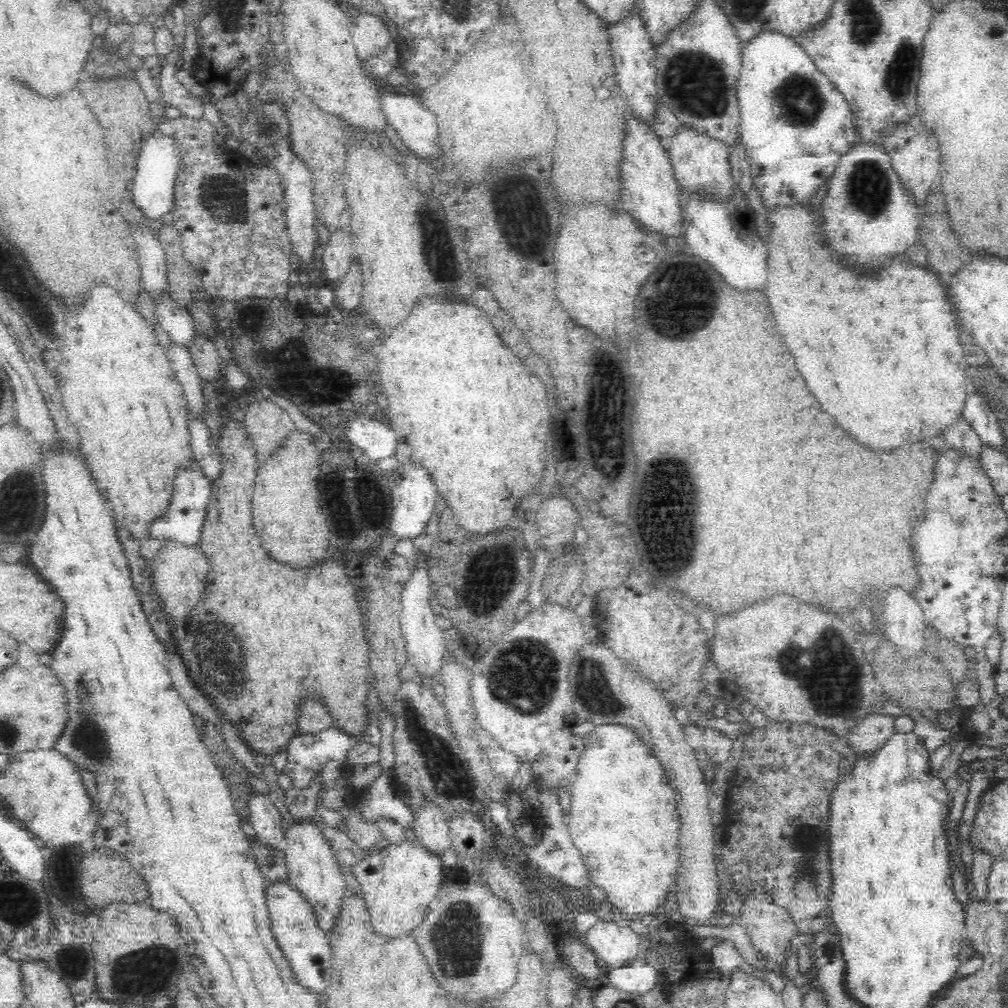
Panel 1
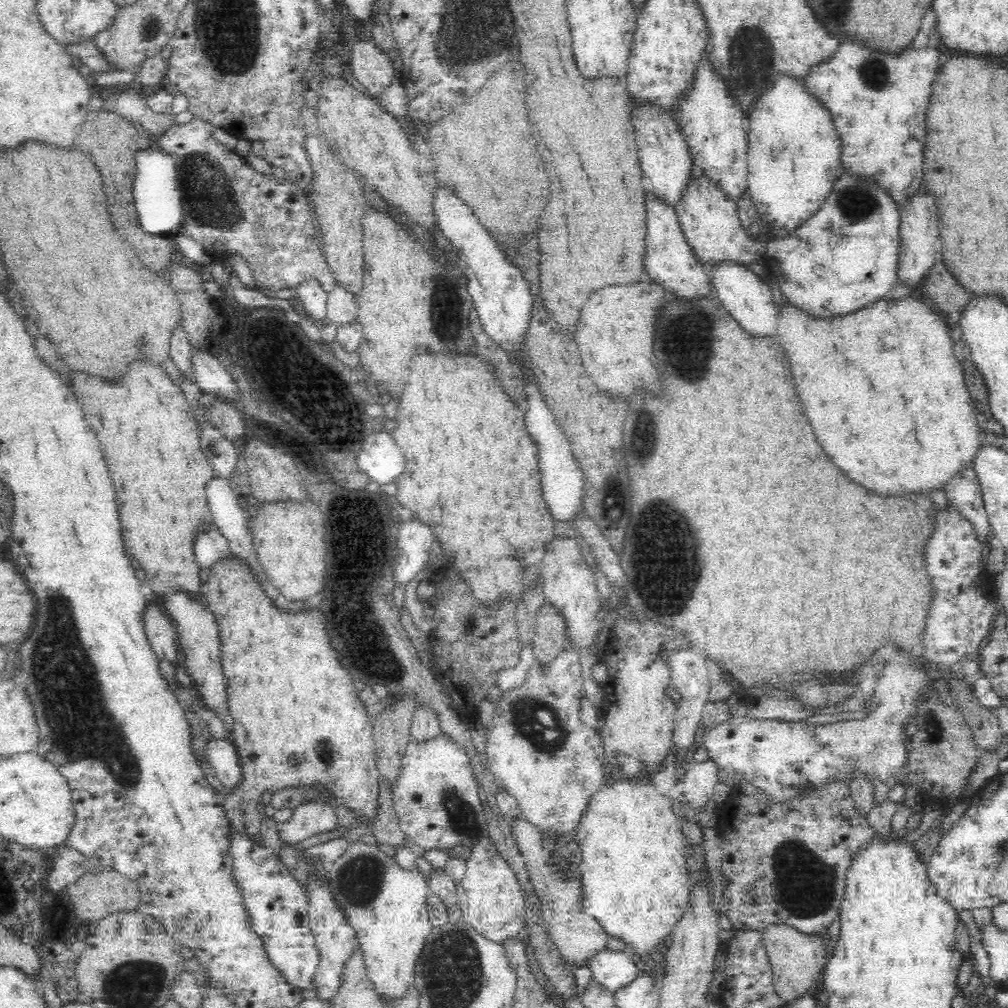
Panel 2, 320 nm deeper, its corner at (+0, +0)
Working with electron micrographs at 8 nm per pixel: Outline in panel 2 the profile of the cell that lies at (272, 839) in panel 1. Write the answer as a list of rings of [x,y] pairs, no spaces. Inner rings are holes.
[[[214,740],[208,747],[208,760],[214,768],[218,781],[226,790],[234,790],[243,782],[242,765],[238,753],[229,740]]]

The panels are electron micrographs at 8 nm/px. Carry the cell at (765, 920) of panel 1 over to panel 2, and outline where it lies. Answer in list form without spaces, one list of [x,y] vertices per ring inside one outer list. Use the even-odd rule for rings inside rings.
[[[780,922],[770,923],[758,931],[773,970],[773,988],[782,999],[782,1004],[792,1002],[795,998],[810,993],[828,960],[824,948],[825,939],[818,935],[804,934],[788,924]]]

